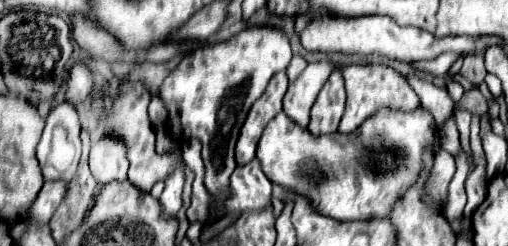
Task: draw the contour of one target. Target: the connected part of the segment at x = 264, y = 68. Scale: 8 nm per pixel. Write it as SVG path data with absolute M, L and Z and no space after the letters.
M247 28L229 42L215 44L215 46L203 46L191 52L181 60L181 64L165 78L161 86L161 98L165 100L165 108L169 110L167 118L167 128L175 138L189 138L195 136L203 144L203 162L205 162L205 178L203 184L207 192L215 198L215 204L209 208L211 218L207 224L215 224L227 216L225 210L225 196L229 192L229 176L235 170L235 142L239 138L239 130L247 118L249 108L253 102L265 92L267 82L271 80L273 74L279 70L285 70L291 60L291 48L289 40L275 28Z

